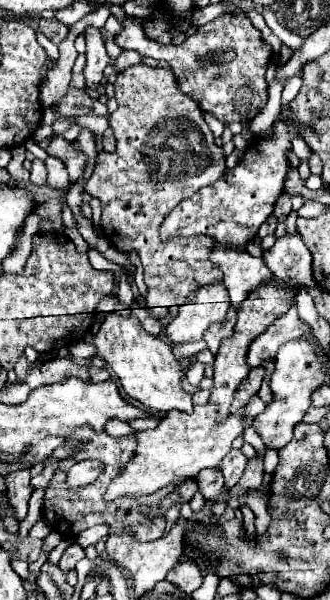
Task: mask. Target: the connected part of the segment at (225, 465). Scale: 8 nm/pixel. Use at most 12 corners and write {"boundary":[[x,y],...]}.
{"boundary":[[241,450],[221,462],[225,488],[233,488],[247,466]]}

